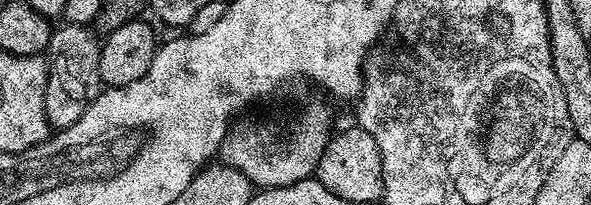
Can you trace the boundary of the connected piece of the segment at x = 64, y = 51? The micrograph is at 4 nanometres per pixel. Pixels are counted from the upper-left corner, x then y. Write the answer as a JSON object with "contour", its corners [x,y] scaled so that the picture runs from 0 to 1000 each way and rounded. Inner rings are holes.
{"contour":[[[107,117],[86,176],[83,229],[83,317],[80,332],[80,424],[76,429],[76,566],[88,639],[108,634],[130,585],[164,488],[176,434],[168,327],[169,190],[152,166],[140,117]]]}

